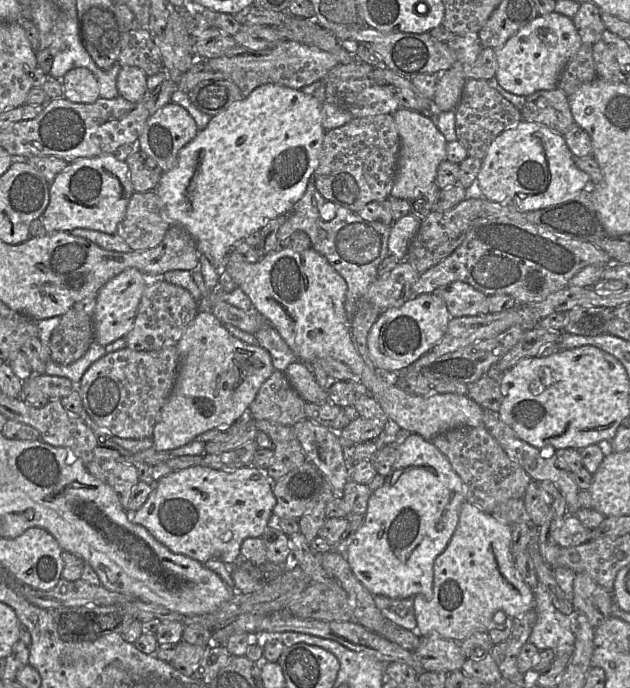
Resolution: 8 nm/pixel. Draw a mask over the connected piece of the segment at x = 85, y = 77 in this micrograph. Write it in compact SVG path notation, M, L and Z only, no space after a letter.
M73 68L61 79L63 97L73 103L92 104L100 98L96 77L86 68Z

